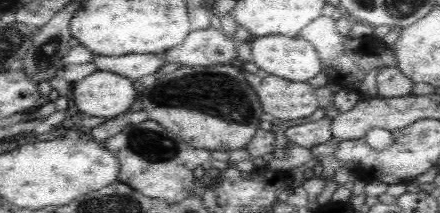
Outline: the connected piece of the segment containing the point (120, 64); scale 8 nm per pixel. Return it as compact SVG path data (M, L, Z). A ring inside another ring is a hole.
M159 54L94 55L90 64L94 65L96 72L107 71L134 82L156 73L163 65Z

